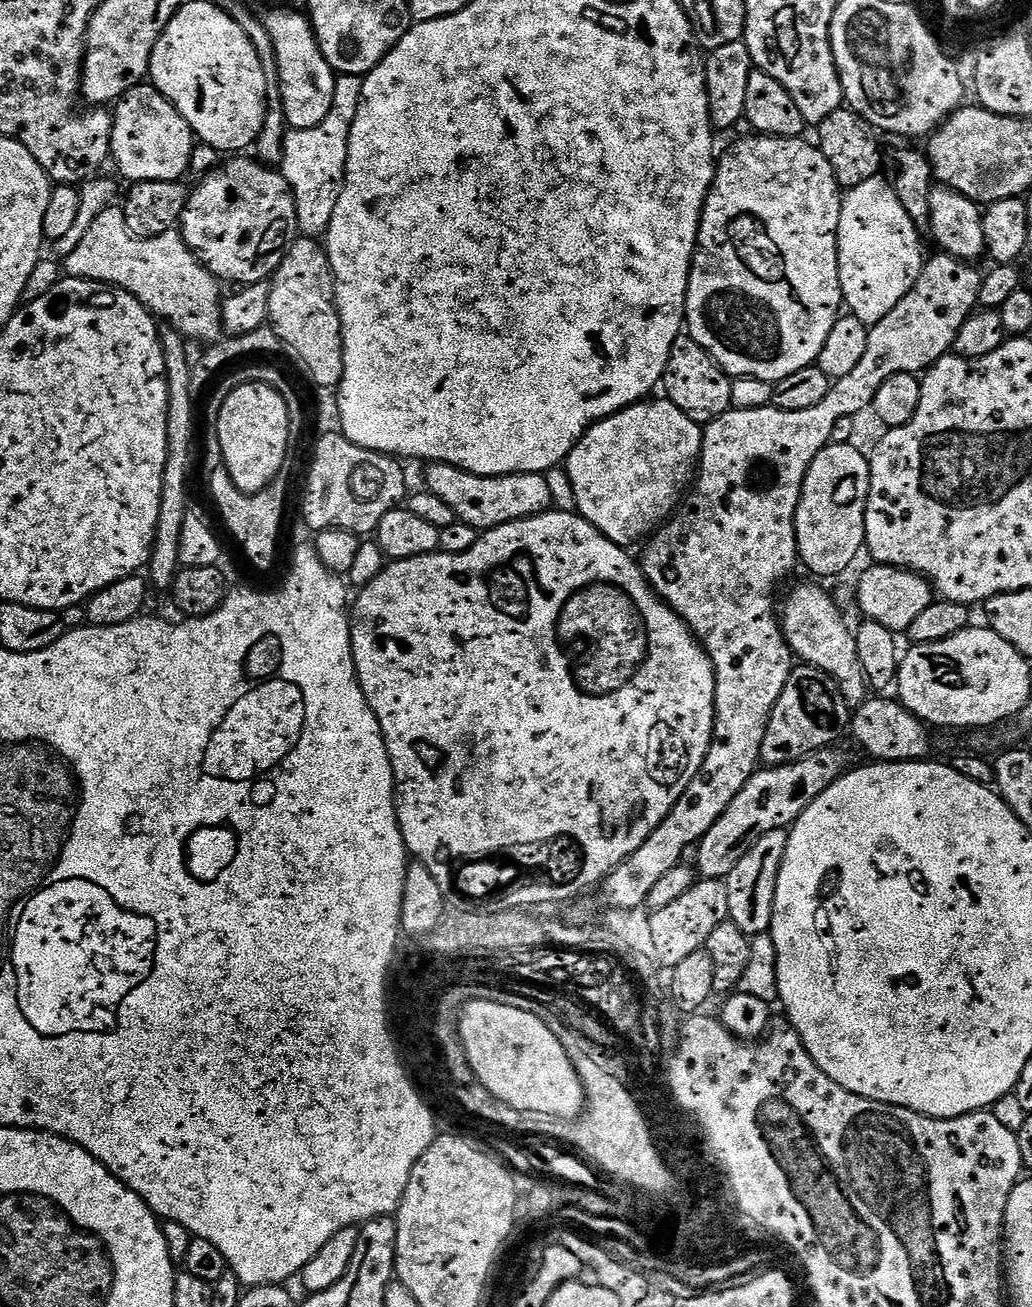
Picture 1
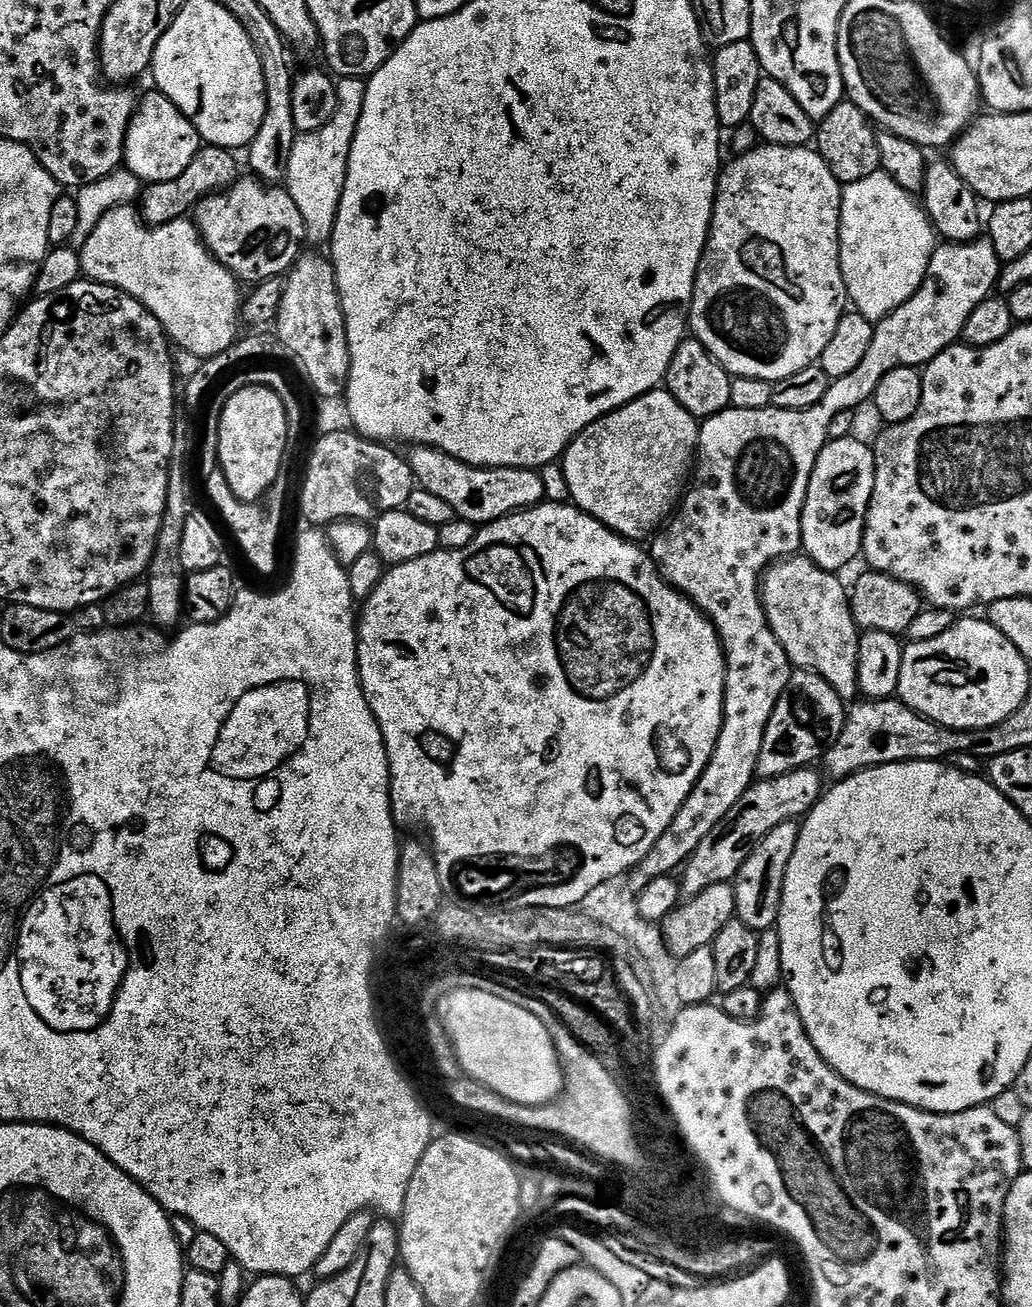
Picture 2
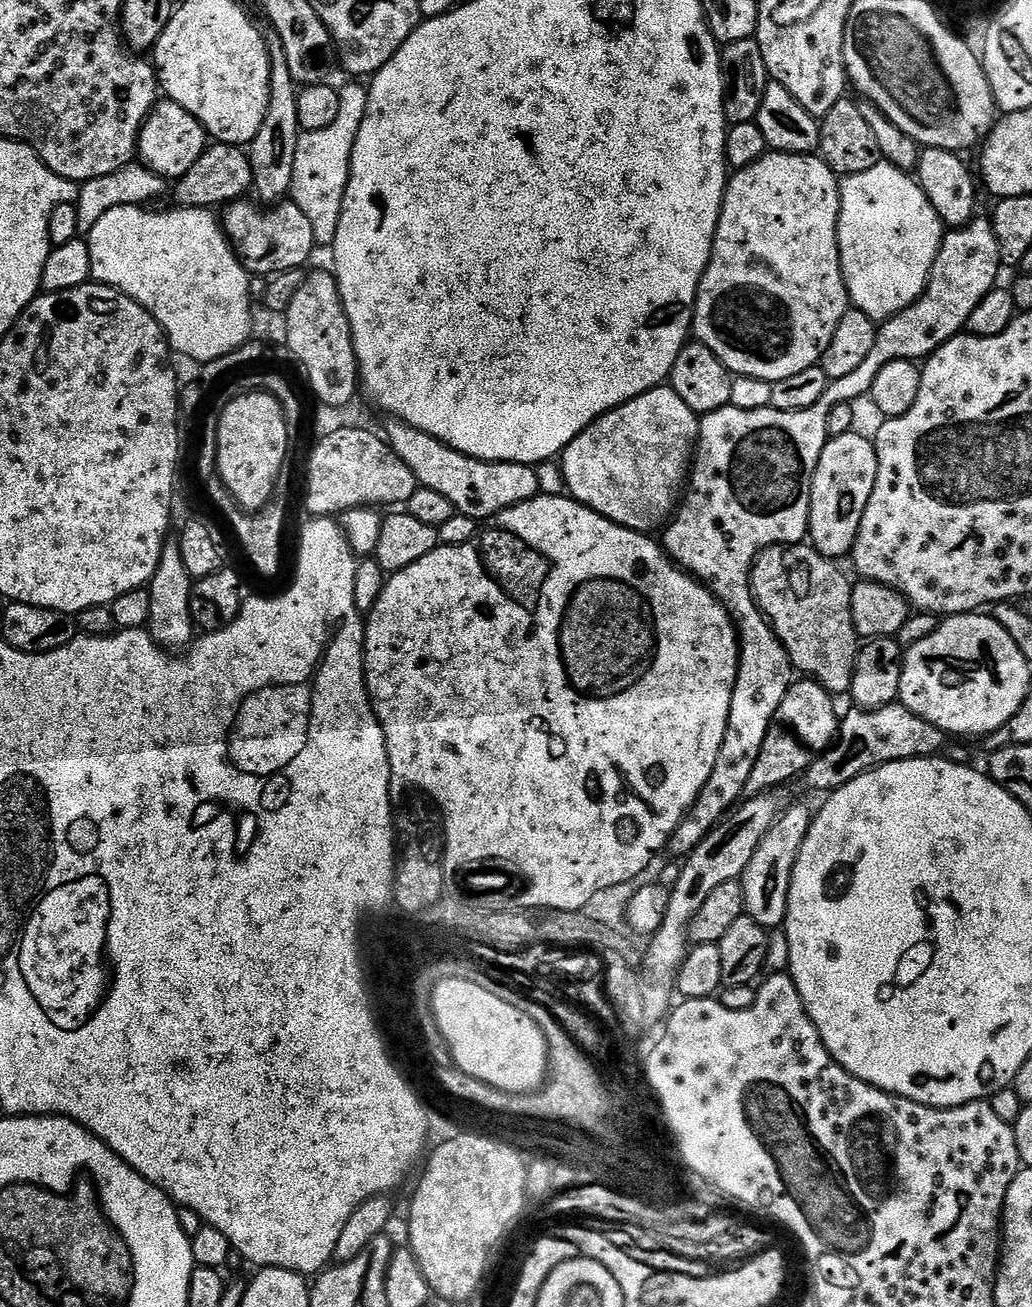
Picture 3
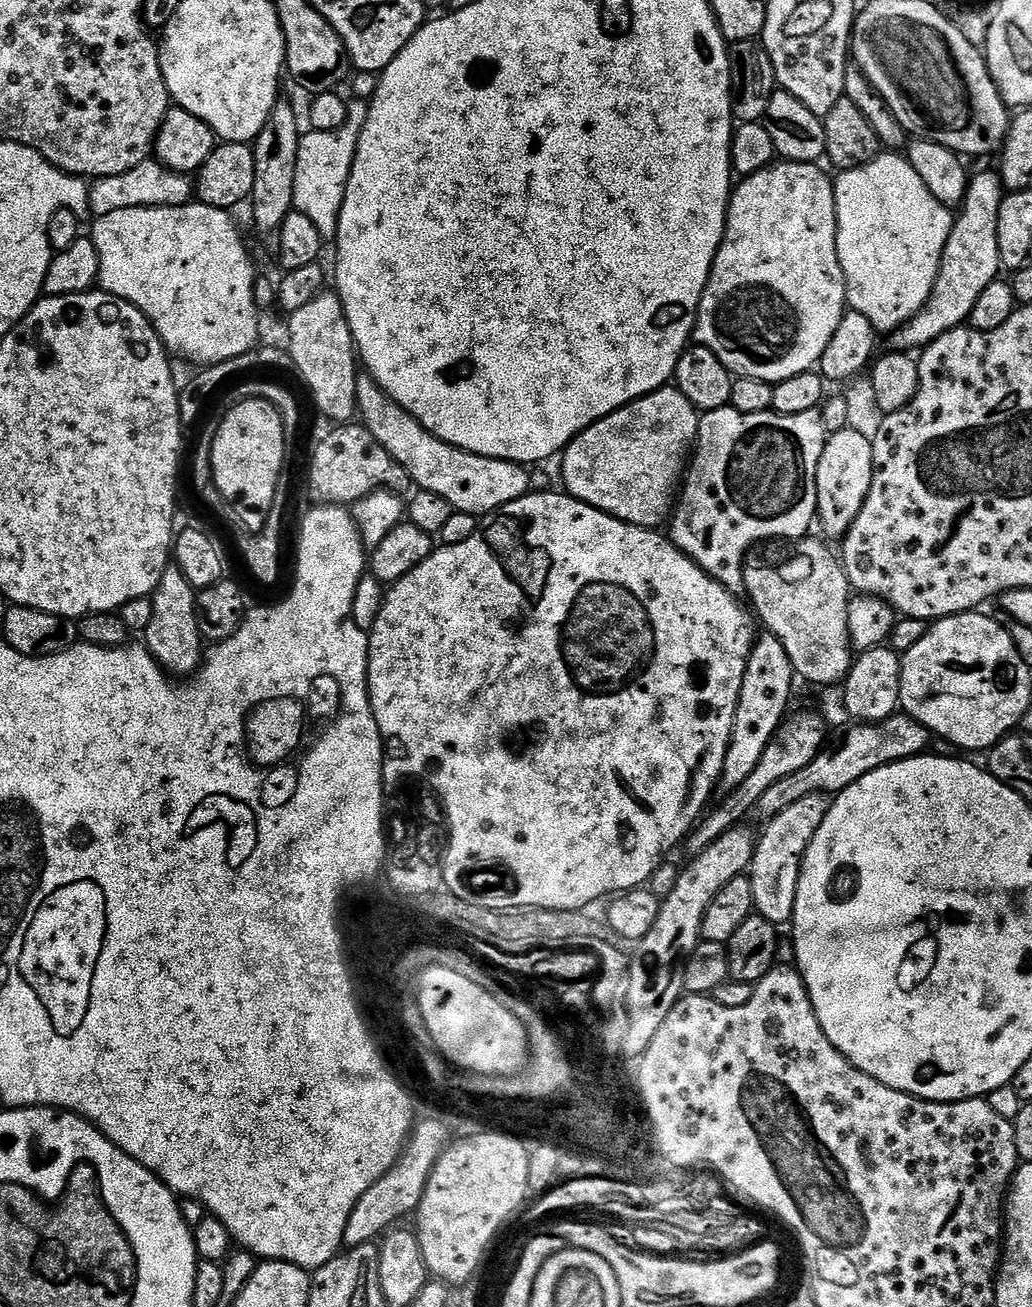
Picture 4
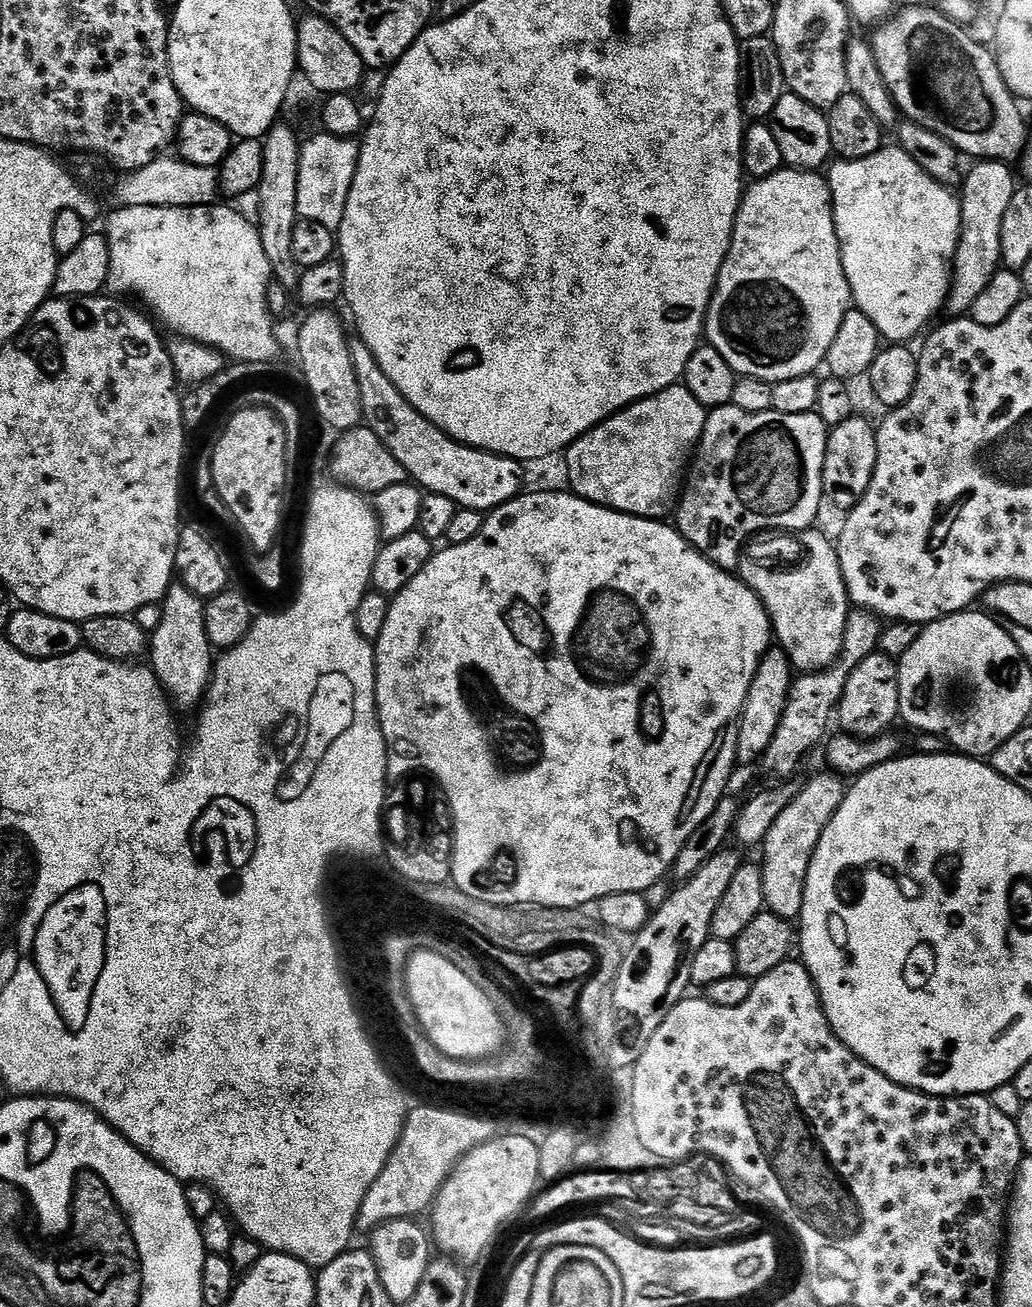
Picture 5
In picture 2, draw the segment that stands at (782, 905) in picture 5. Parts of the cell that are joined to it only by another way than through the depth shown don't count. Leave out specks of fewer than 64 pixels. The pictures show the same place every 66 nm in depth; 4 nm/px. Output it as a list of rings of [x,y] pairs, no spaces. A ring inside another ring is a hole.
[[[795,820],[782,822],[782,826],[774,826],[770,834],[766,834],[752,847],[752,853],[746,858],[746,862],[742,862],[742,870],[738,870],[734,881],[735,919],[746,922],[746,926],[758,933],[776,927],[782,902],[782,886],[786,882],[786,866],[790,858],[794,858],[794,846],[798,846],[799,837],[800,824]]]

